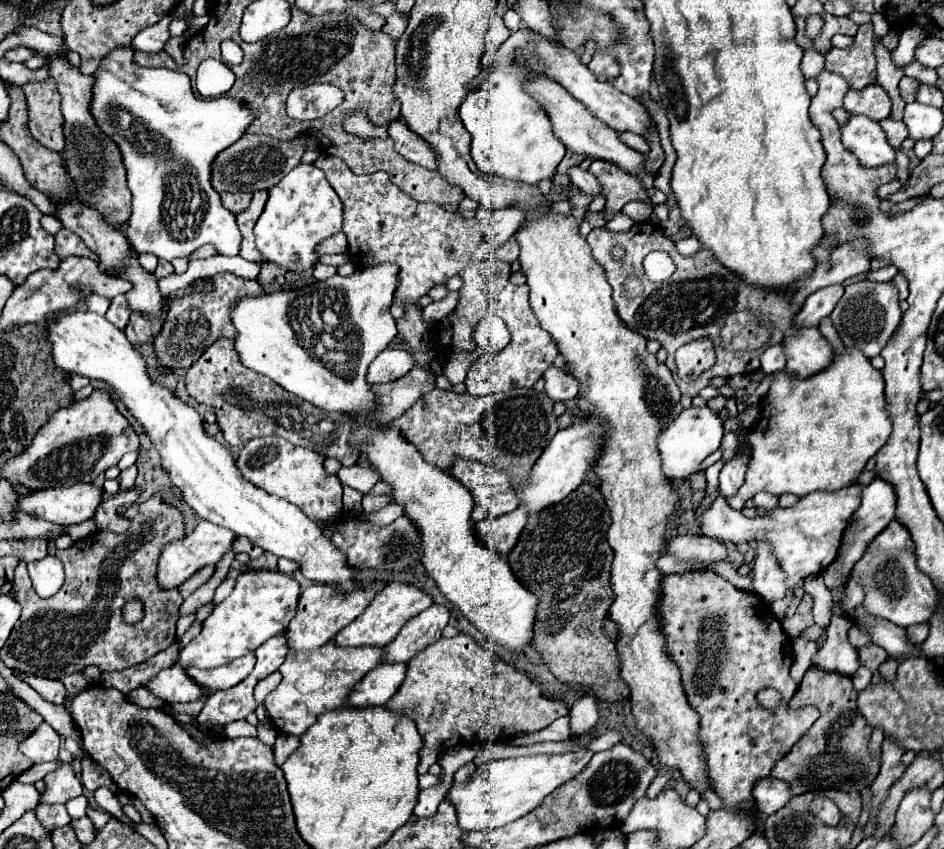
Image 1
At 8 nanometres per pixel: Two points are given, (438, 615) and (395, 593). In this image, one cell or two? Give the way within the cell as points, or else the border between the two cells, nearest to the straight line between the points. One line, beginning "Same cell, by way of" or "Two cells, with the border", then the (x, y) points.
Two cells, with the border (382, 648), (389, 644), (393, 637), (397, 636), (397, 633), (400, 632), (406, 622), (418, 616), (420, 612), (430, 608), (433, 603)

